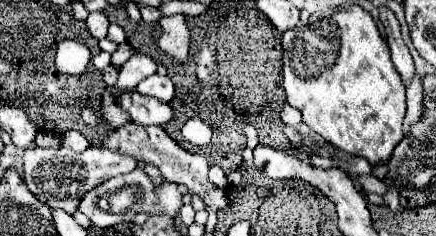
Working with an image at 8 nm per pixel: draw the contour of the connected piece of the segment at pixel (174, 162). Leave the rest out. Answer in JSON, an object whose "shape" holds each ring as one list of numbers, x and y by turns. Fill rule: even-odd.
{"shape":[[126,124,122,128,116,128,106,140,104,140,104,146,114,150,114,152,122,152,122,154,128,154,136,160,142,160,142,162,148,162,152,166,156,166,160,170,160,174,164,176,164,180,168,182,174,182,174,184,184,184,188,190,196,192,202,196,202,200,206,202,206,206,210,206,214,212,220,212,220,210,228,210,228,194,226,194,226,188,214,188,210,182,208,182,208,164,206,159,199,154,190,154,188,150,180,148,166,132,164,128,160,126,140,126,140,124]]}

